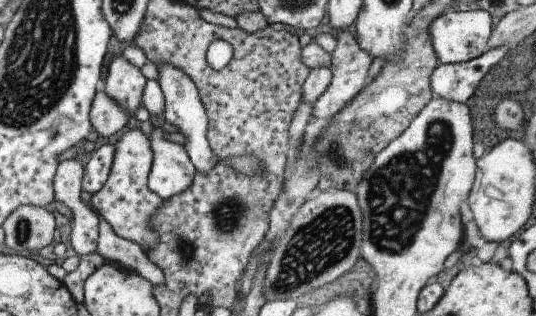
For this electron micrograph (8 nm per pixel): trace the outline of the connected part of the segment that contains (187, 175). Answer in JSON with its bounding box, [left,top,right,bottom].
[148,126,195,199]

